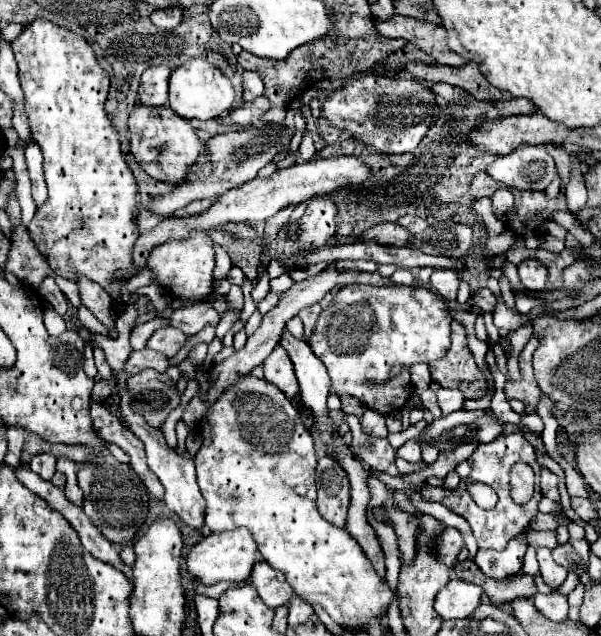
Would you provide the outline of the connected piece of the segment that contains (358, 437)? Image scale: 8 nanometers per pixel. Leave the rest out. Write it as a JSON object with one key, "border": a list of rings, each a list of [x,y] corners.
{"border":[[[347,416],[347,424],[349,424],[351,436],[353,436],[349,448],[355,454],[355,458],[365,462],[365,466],[369,466],[369,468],[399,476],[399,470],[393,466],[395,450],[387,442],[387,438],[365,434],[357,416]]]}

